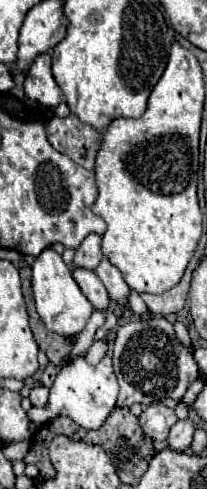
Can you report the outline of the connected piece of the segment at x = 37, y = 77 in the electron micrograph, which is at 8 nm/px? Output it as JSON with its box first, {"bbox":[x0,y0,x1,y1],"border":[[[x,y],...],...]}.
{"bbox":[25,55,61,109],"border":[[[39,55],[25,77],[25,93],[29,99],[41,103],[43,107],[55,109],[61,103],[61,89],[57,87],[51,73],[51,55]]]}

